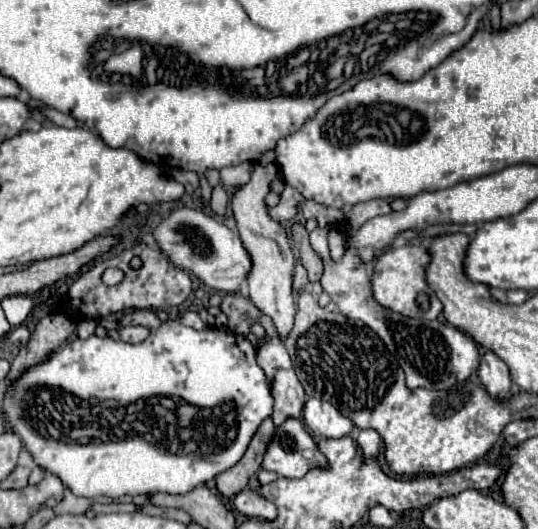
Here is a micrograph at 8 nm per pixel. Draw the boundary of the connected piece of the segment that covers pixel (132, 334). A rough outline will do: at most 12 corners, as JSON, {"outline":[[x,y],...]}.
{"outline":[[126,326],[120,330],[122,342],[138,344],[150,330],[144,326]]}

